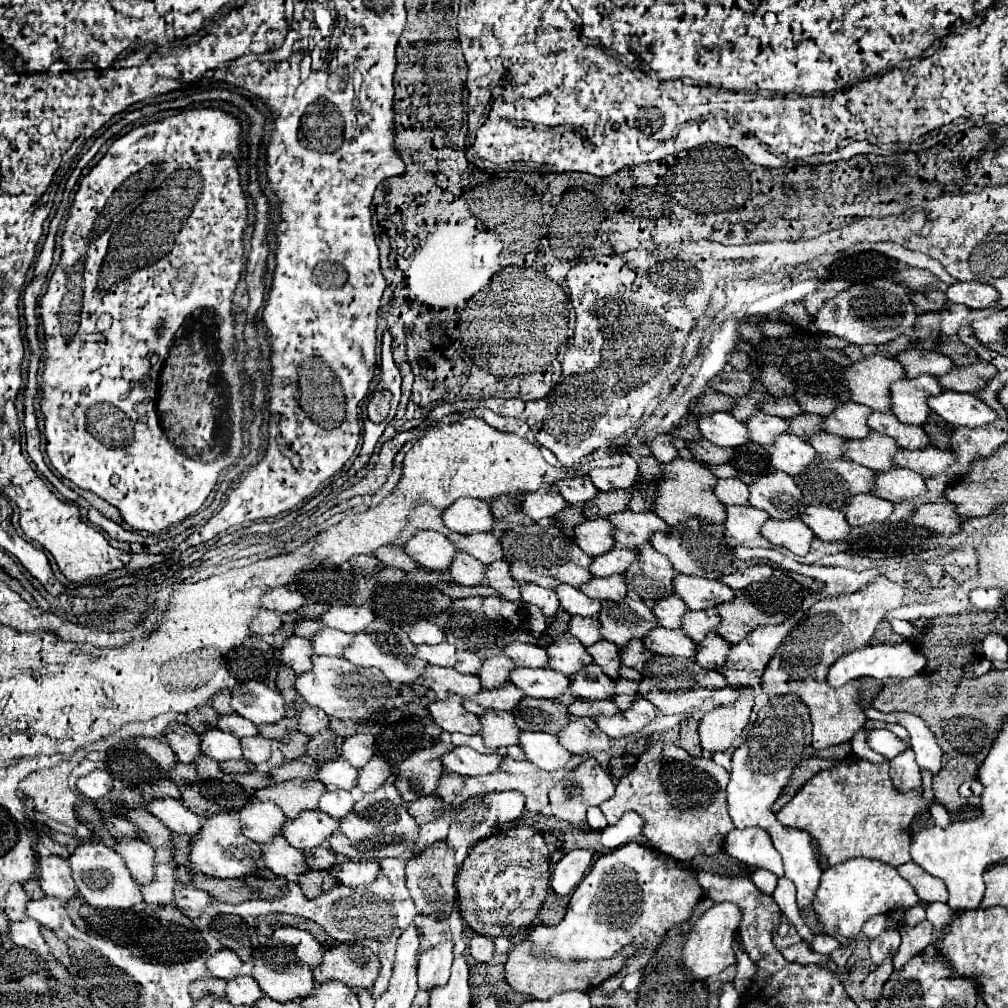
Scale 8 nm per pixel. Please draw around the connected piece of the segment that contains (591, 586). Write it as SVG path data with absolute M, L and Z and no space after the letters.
M610 575L610 577L594 577L588 585L582 585L580 589L582 593L586 593L588 597L596 599L596 601L622 601L628 593L626 589L626 577L624 575Z

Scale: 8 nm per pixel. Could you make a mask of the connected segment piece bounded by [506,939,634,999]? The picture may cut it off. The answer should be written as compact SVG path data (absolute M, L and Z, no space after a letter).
M524 939L508 955L506 981L514 991L530 995L534 999L550 999L550 997L554 997L558 993L566 993L566 991L584 991L584 993L588 993L594 987L598 987L604 979L618 973L632 953L634 953L634 947L626 945L620 955L616 955L612 959L606 959L606 961L598 961L598 963L592 963L592 961L588 961L588 963L574 963L574 961L572 963L562 963L562 961L554 961L554 959L536 959L536 957L532 957L530 955L530 941Z

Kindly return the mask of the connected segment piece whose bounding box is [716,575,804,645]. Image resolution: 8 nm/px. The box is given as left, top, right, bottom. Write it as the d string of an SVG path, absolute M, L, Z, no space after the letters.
M774 575L768 581L754 583L744 591L736 593L736 599L724 605L718 605L718 613L722 617L720 627L716 629L728 643L744 641L750 633L750 629L756 629L758 625L780 625L782 621L788 621L798 609L802 609L804 593L802 587L788 575Z

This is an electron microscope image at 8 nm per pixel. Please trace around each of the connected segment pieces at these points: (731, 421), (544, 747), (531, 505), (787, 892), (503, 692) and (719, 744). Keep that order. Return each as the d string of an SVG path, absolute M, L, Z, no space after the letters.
M714 413L704 417L698 421L698 427L704 439L720 447L740 447L750 441L746 425L736 421L730 413Z
M524 731L520 735L520 747L526 753L526 759L540 769L546 771L558 771L568 765L568 759L572 757L566 749L562 749L556 735L548 733L528 733Z
M544 485L536 493L524 495L524 501L522 501L522 511L534 521L554 519L566 507L568 507L568 503L566 503L566 499L562 499L556 485Z
M782 877L782 879L778 879L778 885L776 885L776 891L774 891L772 897L774 897L774 901L778 903L780 911L794 923L798 935L800 935L810 947L814 935L812 935L812 931L806 927L806 923L802 921L802 917L798 915L798 909L796 909L796 887L794 887L786 877Z
M508 683L500 689L484 691L476 699L464 699L464 705L470 713L480 715L488 711L512 711L516 709L518 701L522 701L522 691L514 683Z
M744 693L734 705L722 705L710 711L698 725L702 749L708 753L730 749L736 737L742 735L742 729L748 725L752 705L754 695Z

